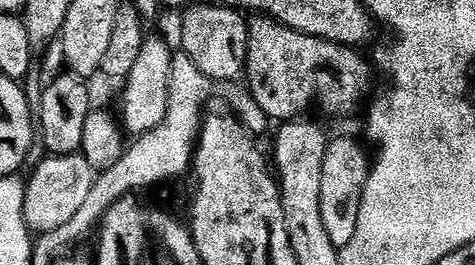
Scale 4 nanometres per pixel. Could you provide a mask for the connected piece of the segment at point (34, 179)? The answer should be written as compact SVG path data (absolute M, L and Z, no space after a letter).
M81 153L49 155L31 171L24 193L24 219L29 231L41 234L66 224L82 208L90 188L93 187L95 171Z

